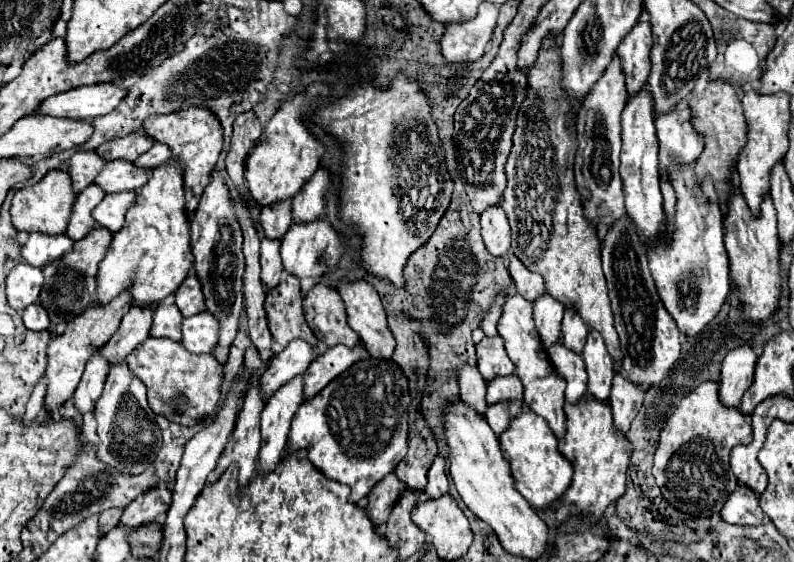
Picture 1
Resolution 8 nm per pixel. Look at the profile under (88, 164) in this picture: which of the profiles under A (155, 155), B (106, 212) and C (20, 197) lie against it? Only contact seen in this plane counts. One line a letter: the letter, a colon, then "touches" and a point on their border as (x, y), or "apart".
A: apart
B: apart
C: touches (70, 180)

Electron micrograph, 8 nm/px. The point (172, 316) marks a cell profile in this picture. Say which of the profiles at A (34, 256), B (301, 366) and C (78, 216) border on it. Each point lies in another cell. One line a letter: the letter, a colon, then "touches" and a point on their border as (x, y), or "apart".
A: apart
B: apart
C: apart

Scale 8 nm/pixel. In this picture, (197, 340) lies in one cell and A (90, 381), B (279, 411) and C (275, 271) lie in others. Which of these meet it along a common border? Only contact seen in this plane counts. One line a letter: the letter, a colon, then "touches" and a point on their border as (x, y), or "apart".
A: apart
B: apart
C: apart

